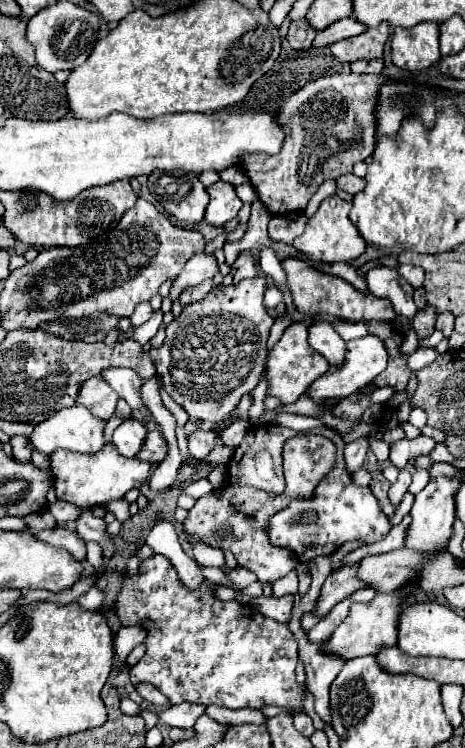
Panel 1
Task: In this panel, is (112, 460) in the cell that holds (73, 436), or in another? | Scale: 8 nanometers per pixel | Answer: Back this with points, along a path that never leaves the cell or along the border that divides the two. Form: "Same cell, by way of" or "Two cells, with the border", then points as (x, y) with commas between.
Two cells, with the border (49, 456), (57, 450), (71, 451), (75, 452), (75, 454), (94, 454), (101, 451), (102, 447), (107, 443)

